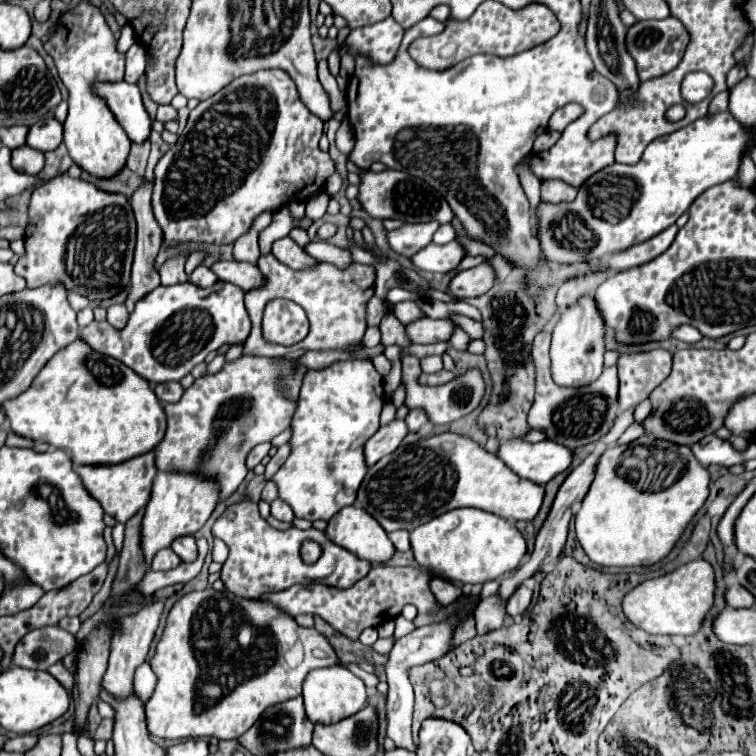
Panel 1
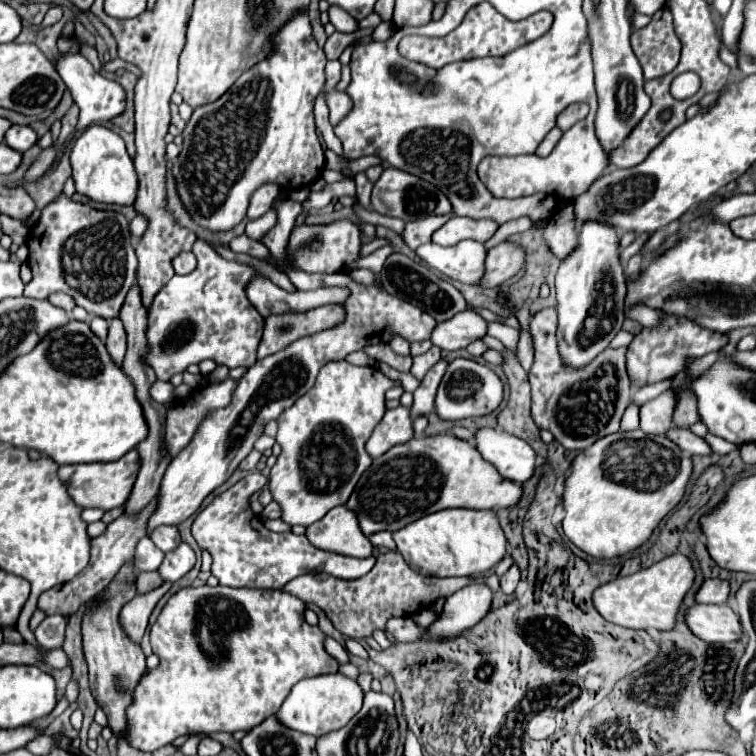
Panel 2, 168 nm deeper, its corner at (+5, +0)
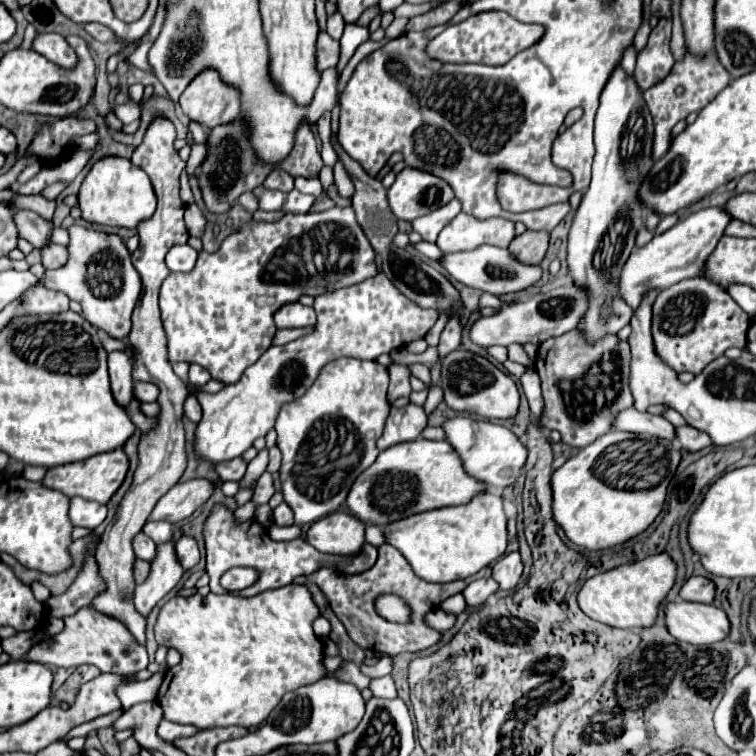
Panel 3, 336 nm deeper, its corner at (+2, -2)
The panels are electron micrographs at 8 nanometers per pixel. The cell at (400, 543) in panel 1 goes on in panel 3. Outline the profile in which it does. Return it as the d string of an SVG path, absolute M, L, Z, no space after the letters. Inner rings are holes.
M374 524L366 526L366 542L374 544L378 548L378 562L362 572L362 574L354 574L354 576L346 576L346 574L336 574L330 568L322 568L316 570L308 576L298 576L298 580L294 580L296 584L310 584L314 582L326 596L326 600L330 602L330 608L334 610L334 614L338 616L338 620L344 624L348 636L362 648L368 650L376 650L376 652L384 652L384 654L404 654L404 652L418 652L418 650L426 650L432 644L436 644L440 640L440 634L434 632L432 628L428 628L424 624L424 614L430 610L436 610L440 606L442 600L446 600L448 596L452 596L452 588L466 588L470 582L478 580L478 578L490 578L492 570L484 568L482 572L466 578L466 580L458 580L458 582L448 582L448 584L432 584L426 582L418 576L414 576L410 564L406 564L406 558L390 544L384 544L384 532L380 526ZM428 586L430 586L430 596L428 596ZM382 594L394 594L398 598L402 598L408 606L410 606L410 620L406 624L398 624L398 622L390 622L384 620L376 608L374 602L378 596Z

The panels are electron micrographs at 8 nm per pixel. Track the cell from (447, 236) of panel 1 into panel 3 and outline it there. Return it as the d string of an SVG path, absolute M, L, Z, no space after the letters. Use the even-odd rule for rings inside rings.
M460 212L438 234L436 246L442 252L460 252L482 244L508 248L512 238L514 238L514 222L506 218L476 220L474 216L466 216L464 212Z

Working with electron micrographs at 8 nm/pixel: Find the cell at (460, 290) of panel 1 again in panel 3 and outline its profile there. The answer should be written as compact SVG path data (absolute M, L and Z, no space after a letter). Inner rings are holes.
M526 230L522 236L516 236L510 246L508 252L522 264L530 264L536 266L542 262L544 254L548 248L548 232L530 232Z

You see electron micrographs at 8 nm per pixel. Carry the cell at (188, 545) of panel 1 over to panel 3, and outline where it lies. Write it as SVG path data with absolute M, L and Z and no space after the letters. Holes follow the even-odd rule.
M146 522L142 532L150 536L156 544L166 544L174 536L174 526L170 522Z

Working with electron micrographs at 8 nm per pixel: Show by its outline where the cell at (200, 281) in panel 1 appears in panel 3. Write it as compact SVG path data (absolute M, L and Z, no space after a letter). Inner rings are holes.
M188 244L182 246L174 246L170 248L170 252L166 254L166 264L172 272L190 272L196 264L196 250Z

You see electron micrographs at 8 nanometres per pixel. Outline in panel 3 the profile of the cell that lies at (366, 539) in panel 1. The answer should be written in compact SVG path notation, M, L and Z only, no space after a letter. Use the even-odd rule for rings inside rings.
M334 512L326 520L318 520L306 532L308 542L324 554L342 554L354 556L364 546L366 526L352 514Z

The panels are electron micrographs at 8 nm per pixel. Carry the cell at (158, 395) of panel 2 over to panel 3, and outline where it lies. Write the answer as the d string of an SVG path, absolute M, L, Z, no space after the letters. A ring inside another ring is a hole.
M136 382L136 386L134 386L134 396L138 396L138 400L142 400L142 402L156 402L158 394L160 394L160 390L156 384Z

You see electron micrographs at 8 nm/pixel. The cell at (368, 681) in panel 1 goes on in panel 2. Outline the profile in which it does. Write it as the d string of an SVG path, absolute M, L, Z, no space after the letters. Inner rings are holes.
M189 586L175 592L151 628L151 646L161 658L161 664L139 682L131 706L127 706L127 736L131 746L143 752L155 752L187 732L233 734L237 730L251 730L279 710L299 680L337 672L337 660L323 648L325 634L305 622L305 610L303 600L285 590Z

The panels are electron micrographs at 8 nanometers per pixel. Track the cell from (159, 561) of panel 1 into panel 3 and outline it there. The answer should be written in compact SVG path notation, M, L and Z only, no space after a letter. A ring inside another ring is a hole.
M140 532L140 534L134 536L132 546L134 546L134 554L136 554L136 558L146 560L146 562L152 562L152 560L156 558L156 544L154 544L144 532Z

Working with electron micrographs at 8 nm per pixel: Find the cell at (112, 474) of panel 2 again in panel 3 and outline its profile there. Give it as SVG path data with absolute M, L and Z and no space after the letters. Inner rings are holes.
M114 450L114 452L106 452L106 454L98 454L90 460L84 462L74 462L74 464L64 464L64 466L54 466L48 470L48 474L44 476L42 484L46 484L48 488L60 490L62 494L74 498L84 498L84 500L92 500L98 504L108 504L110 498L116 494L116 490L122 486L126 474L128 474L130 462L124 450Z

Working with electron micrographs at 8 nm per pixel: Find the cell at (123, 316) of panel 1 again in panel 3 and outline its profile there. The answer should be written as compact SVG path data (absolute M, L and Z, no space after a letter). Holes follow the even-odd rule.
M122 350L110 352L108 354L108 372L110 372L114 398L122 406L128 406L130 404L130 396L132 396L132 388L134 388L130 358Z

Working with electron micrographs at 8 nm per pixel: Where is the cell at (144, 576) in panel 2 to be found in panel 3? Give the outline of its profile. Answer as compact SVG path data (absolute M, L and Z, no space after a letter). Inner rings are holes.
M136 560L136 564L134 564L134 578L136 578L136 584L144 584L146 582L146 578L148 578L148 574L150 574L150 564L146 564L144 560Z

